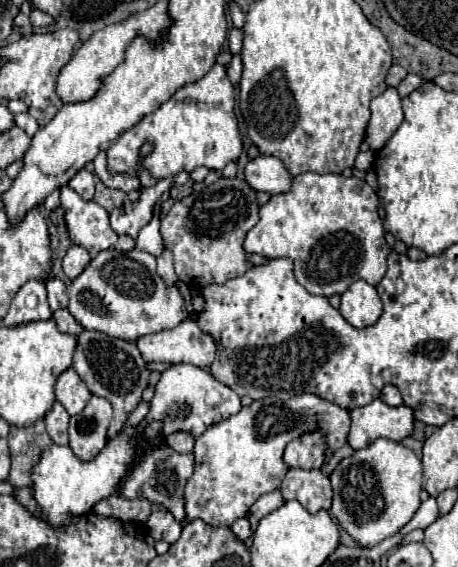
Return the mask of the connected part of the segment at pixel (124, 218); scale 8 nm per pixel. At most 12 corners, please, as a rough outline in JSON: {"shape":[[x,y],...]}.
{"shape":[[190,173],[160,179],[143,188],[140,199],[124,203],[110,213],[110,225],[118,235],[136,239],[152,219],[154,205],[164,191]]}

